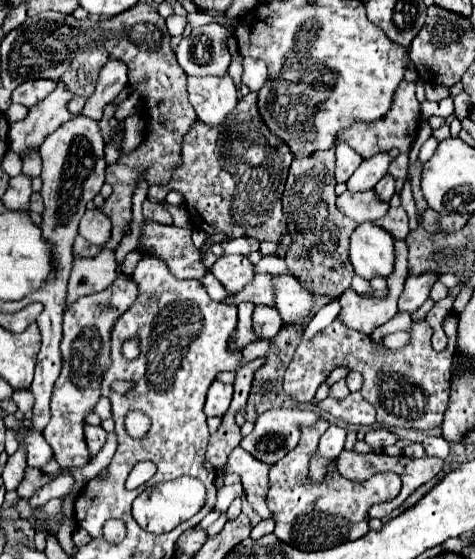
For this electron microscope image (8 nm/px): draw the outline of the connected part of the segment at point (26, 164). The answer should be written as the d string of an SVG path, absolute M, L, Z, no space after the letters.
M29 150L29 154L25 154L25 158L23 158L23 174L29 174L31 178L41 174L39 150Z

